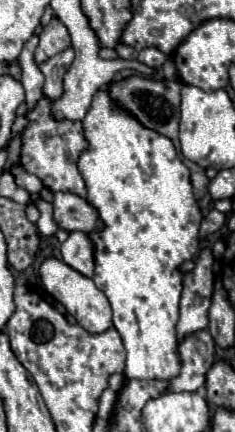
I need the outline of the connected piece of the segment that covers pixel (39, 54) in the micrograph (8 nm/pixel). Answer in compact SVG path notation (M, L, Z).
M53 18L41 32L41 42L35 50L35 62L39 64L39 62L55 56L57 52L65 50L69 44L71 44L71 40L69 40L69 34L65 34L65 26L57 18Z

